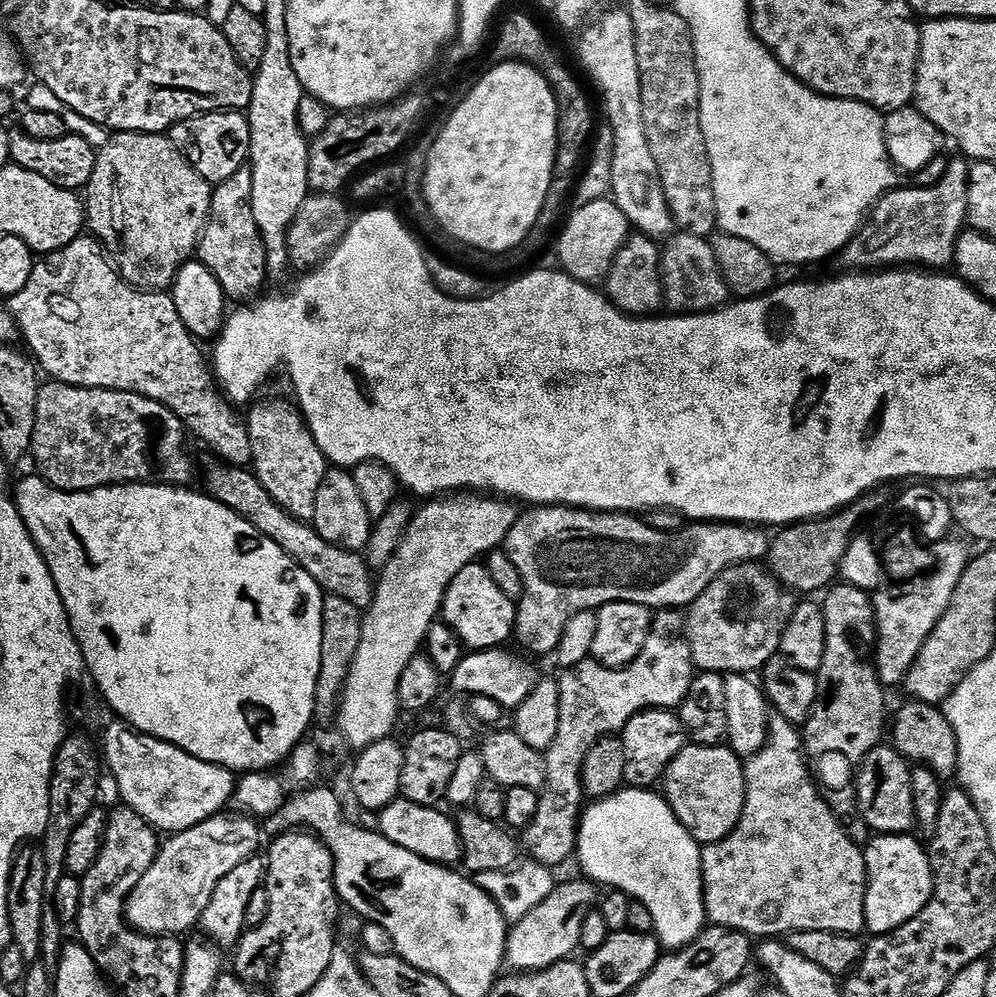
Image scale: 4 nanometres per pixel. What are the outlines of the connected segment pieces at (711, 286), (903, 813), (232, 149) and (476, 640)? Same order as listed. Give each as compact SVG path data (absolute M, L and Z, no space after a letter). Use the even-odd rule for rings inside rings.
M679 235L674 237L672 245L665 247L662 252L664 301L667 307L676 314L714 312L725 307L730 300L730 289L724 280L718 258L714 258L711 243L702 236Z
M878 746L860 765L856 781L858 816L873 833L908 834L917 827L912 785L913 765L895 747L884 747Z
M243 111L202 112L188 120L178 122L170 129L170 139L178 151L202 174L202 178L213 186L234 178L240 168L249 163L250 122Z
M477 562L466 566L454 578L444 596L442 620L451 626L465 649L484 652L499 649L513 639L516 631L517 601L506 598L502 589L490 578L490 570Z

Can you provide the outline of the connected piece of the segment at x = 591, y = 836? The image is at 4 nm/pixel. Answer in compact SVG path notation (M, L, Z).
M625 786L605 800L585 807L580 817L574 856L577 861L580 859L580 868L589 881L609 884L609 889L623 892L635 903L637 900L652 915L651 931L660 941L661 949L683 950L706 928L701 851L701 845L688 833L686 826L678 822L674 810L659 791Z

